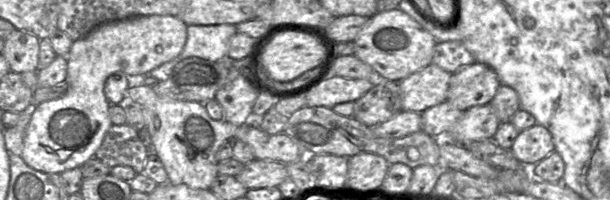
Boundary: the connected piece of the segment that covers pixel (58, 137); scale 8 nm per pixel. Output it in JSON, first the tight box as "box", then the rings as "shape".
{"box":[21,16,187,175],"shape":[[[137,16],[101,24],[74,41],[67,55],[66,94],[36,106],[25,131],[21,157],[26,164],[37,171],[60,175],[93,158],[112,126],[110,102],[104,94],[107,78],[117,72],[146,75],[175,59],[186,43],[187,26],[177,16]]]}

